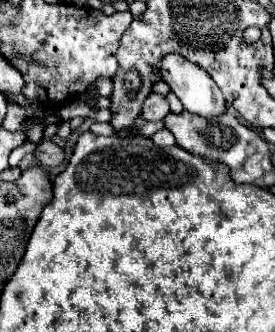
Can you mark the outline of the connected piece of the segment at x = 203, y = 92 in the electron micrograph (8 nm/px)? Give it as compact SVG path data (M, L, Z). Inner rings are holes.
M168 53L160 61L160 79L190 113L212 119L226 111L226 101L214 79L178 53Z

